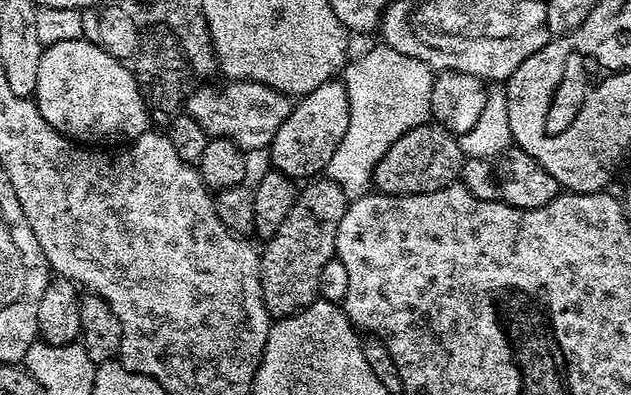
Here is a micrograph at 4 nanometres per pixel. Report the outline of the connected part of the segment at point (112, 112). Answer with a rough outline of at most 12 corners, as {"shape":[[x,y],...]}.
{"shape":[[43,48],[33,98],[55,131],[119,145],[149,129],[124,60]]}

